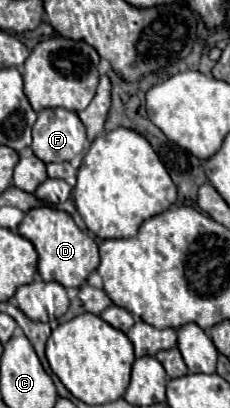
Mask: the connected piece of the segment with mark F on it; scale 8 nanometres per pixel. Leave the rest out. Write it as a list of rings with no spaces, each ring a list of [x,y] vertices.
[[[43,109],[33,125],[33,153],[45,161],[71,161],[87,143],[85,127],[75,111]]]

